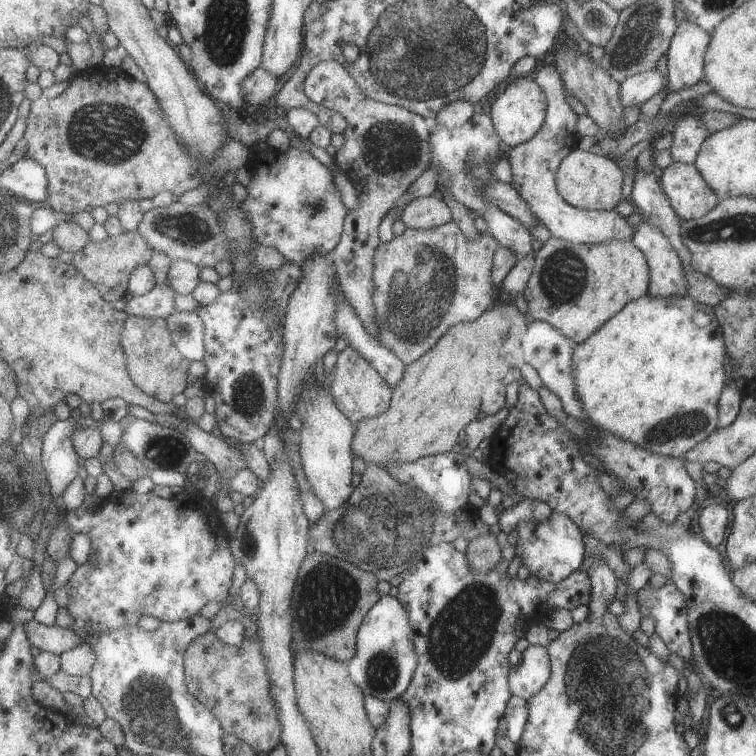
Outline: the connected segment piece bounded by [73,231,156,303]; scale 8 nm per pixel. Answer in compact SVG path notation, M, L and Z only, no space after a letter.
M127 231L120 236L110 236L104 242L93 239L86 248L74 254L74 264L86 275L88 280L95 282L104 296L111 302L118 302L130 291L133 272L142 265L148 265L154 258L155 246L141 232Z

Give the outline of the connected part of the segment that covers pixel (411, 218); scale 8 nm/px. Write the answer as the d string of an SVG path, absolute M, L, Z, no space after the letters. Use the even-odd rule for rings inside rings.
M431 196L414 199L401 217L410 229L430 230L452 221L452 212L445 197Z

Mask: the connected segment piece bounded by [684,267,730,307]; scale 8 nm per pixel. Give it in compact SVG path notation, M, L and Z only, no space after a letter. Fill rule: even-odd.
M690 267L684 270L687 294L694 300L714 307L727 297L730 289L720 287L712 278Z

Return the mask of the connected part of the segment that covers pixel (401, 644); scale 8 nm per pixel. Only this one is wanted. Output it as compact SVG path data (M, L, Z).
M384 595L366 617L359 632L357 655L349 663L353 679L365 690L367 696L373 694L390 702L403 698L421 663L415 643L416 636L410 611L402 599Z

